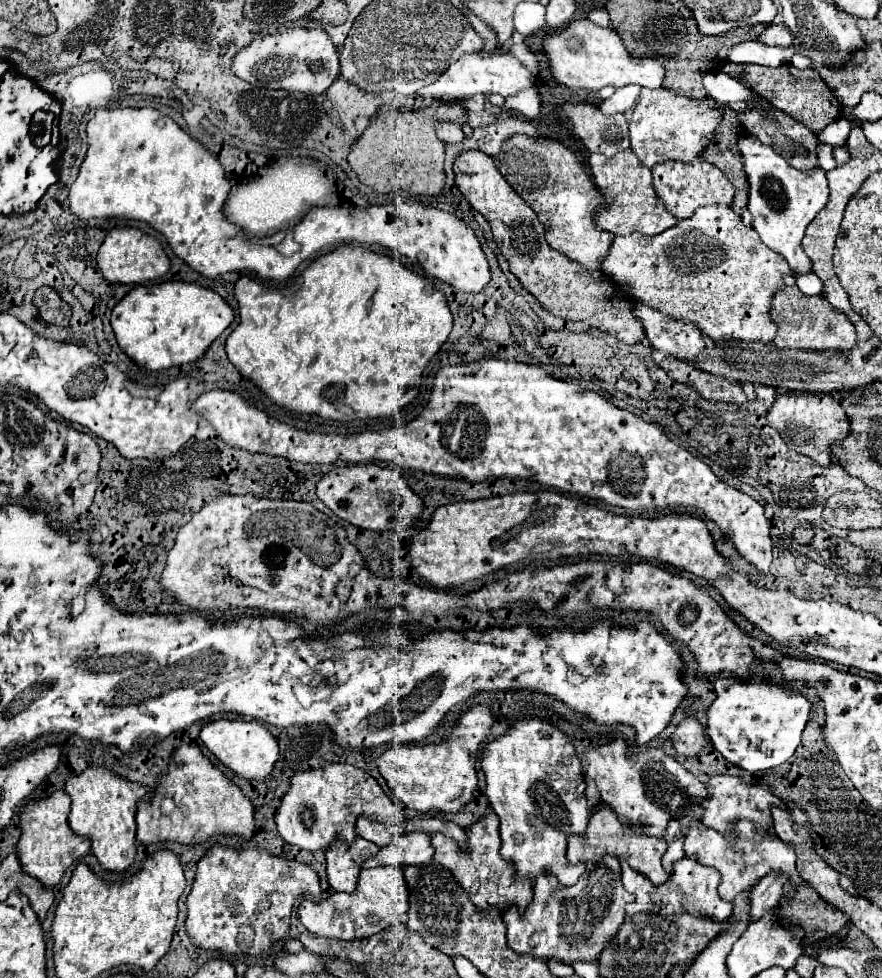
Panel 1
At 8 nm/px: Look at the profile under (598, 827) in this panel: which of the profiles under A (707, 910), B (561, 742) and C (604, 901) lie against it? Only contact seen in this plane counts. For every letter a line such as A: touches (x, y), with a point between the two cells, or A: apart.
A: touches (645, 875)
B: touches (567, 844)
C: touches (602, 859)

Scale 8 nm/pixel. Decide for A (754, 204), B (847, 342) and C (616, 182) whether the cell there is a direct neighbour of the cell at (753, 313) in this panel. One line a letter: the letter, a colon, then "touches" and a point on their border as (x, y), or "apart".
A: touches (770, 248)
B: touches (772, 315)
C: touches (645, 234)

